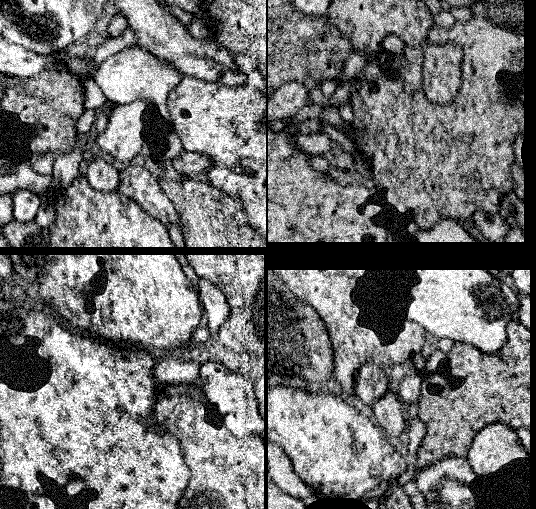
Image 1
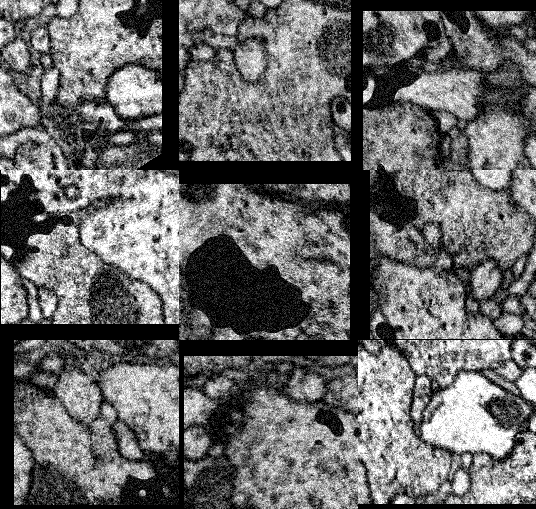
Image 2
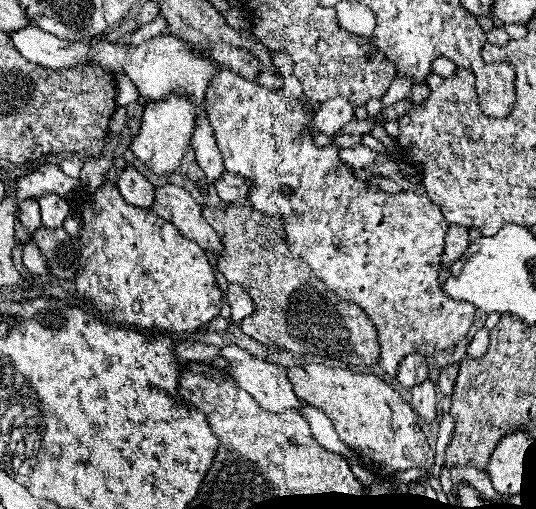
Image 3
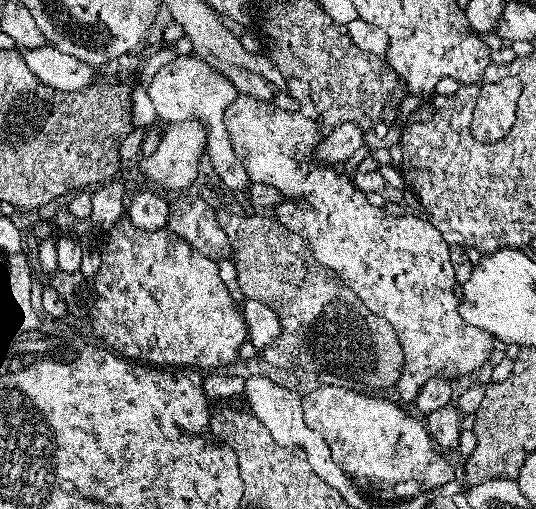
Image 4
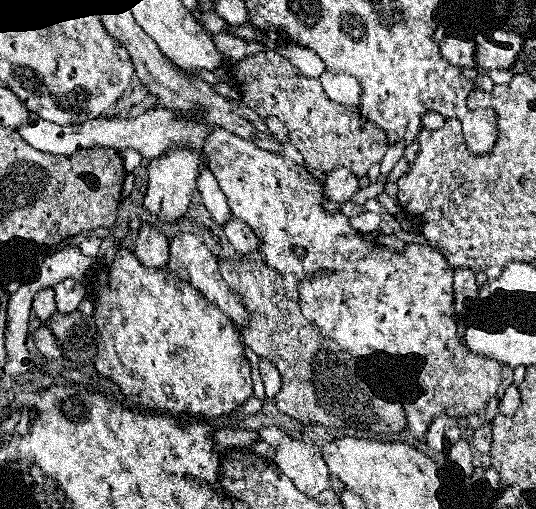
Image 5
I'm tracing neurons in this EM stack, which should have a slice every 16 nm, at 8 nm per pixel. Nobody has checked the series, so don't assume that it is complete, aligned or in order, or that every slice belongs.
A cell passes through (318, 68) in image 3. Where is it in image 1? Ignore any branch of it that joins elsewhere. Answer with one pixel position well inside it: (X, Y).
(247, 15)

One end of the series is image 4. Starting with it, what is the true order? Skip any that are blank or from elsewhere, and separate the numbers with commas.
4, 1, 3, 5, 2

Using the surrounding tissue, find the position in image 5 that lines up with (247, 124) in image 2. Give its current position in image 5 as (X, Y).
(475, 192)

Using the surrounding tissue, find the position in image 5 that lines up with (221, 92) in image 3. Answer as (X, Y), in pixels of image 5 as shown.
(217, 146)

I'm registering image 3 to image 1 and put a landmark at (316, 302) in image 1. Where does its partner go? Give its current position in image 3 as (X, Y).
(363, 301)

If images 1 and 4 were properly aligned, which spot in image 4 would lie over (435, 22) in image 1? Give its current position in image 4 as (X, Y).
(495, 60)

